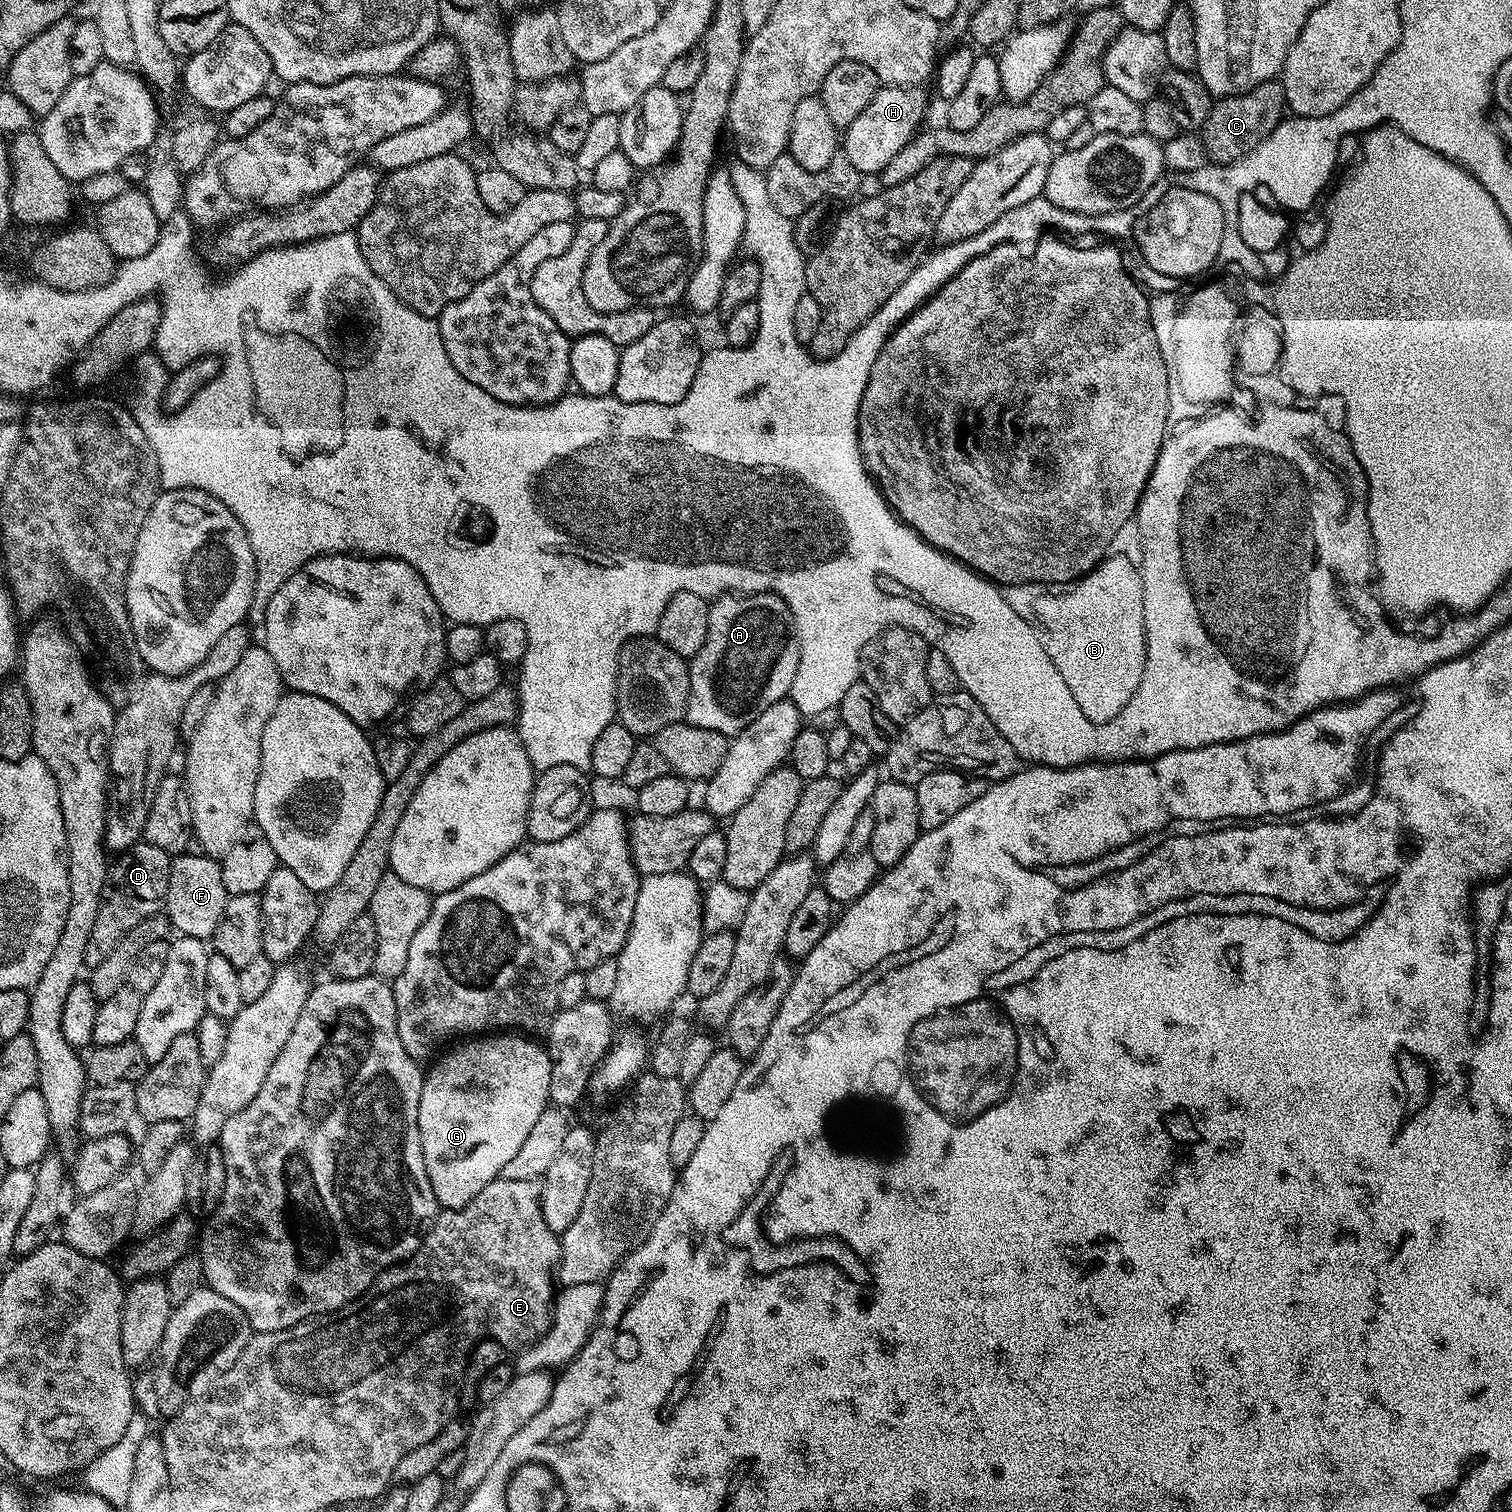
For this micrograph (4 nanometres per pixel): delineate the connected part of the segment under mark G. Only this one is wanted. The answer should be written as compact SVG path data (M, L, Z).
M484 1034L479 1038L468 1038L457 1048L452 1048L432 1069L427 1069L424 1077L424 1085L420 1091L420 1101L418 1102L418 1134L422 1142L422 1154L426 1162L426 1174L430 1178L430 1186L434 1190L434 1198L441 1209L445 1208L464 1208L466 1202L474 1202L490 1182L494 1182L500 1176L502 1166L514 1158L515 1152L526 1142L530 1135L530 1129L534 1122L544 1113L544 1109L549 1107L550 1101L550 1070L552 1069L552 1060L548 1056L548 1049L543 1043L535 1044L535 1039L529 1038L524 1034Z

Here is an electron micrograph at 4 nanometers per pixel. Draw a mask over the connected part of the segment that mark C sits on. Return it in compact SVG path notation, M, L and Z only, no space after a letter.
M1279 79L1267 80L1254 86L1254 90L1246 90L1246 94L1217 99L1198 135L1213 165L1232 164L1250 154L1279 126L1285 116L1283 83Z

